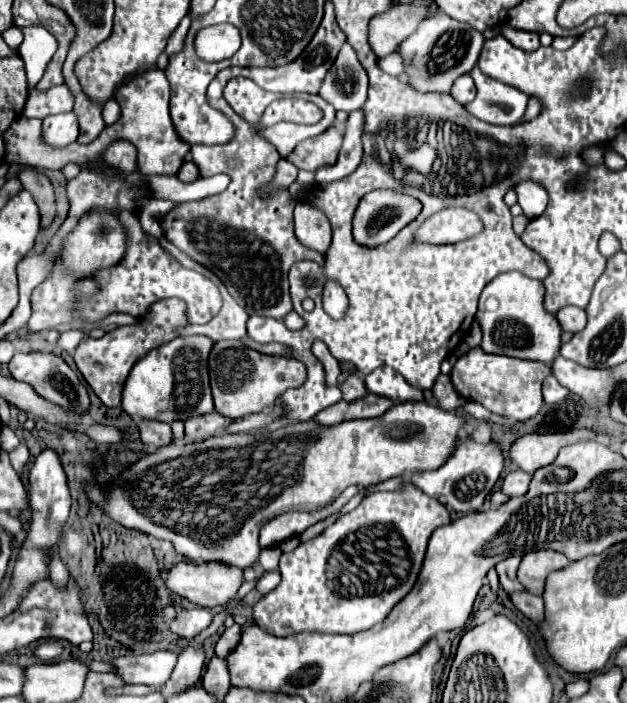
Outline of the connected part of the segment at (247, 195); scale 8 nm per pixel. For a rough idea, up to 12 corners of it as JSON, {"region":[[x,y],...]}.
{"region":[[239,134],[194,144],[225,192],[163,216],[167,240],[249,314],[283,320],[299,260],[279,152]]}

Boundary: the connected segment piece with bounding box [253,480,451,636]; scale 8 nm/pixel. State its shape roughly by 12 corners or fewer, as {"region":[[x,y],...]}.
{"region":[[411,480],[281,556],[275,636],[373,628],[449,510]]}

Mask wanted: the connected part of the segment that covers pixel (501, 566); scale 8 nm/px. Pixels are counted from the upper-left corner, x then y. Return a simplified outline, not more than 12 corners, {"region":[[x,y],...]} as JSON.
{"region":[[519,556],[495,566],[505,592],[525,590],[517,580]]}

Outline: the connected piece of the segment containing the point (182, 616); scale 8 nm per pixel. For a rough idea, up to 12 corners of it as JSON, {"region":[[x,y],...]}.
{"region":[[207,608],[179,610],[169,622],[183,638],[199,636],[213,620]]}

